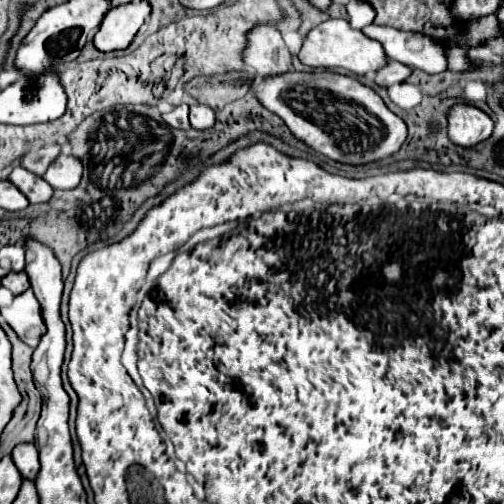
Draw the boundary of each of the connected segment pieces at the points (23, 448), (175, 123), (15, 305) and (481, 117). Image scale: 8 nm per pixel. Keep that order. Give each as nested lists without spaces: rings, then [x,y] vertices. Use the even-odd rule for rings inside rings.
[[[18,444],[18,448],[14,448],[12,452],[12,460],[18,472],[22,474],[22,478],[34,480],[38,476],[40,462],[38,462],[38,450],[34,444]]]
[[[180,104],[176,106],[172,112],[162,114],[162,120],[178,130],[190,130],[190,122],[188,122],[188,104]]]
[[[32,290],[16,296],[10,306],[4,306],[2,316],[14,328],[18,338],[32,348],[36,348],[40,338],[46,334],[42,308]]]
[[[458,104],[448,114],[448,138],[462,148],[472,148],[488,140],[492,128],[492,118],[468,104]]]

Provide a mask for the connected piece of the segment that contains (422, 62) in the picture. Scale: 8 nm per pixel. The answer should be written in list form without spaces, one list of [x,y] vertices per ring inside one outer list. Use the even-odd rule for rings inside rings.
[[[376,24],[364,26],[362,32],[368,38],[378,40],[390,60],[418,68],[426,74],[440,74],[446,70],[446,50],[426,34],[402,32],[390,26]]]

